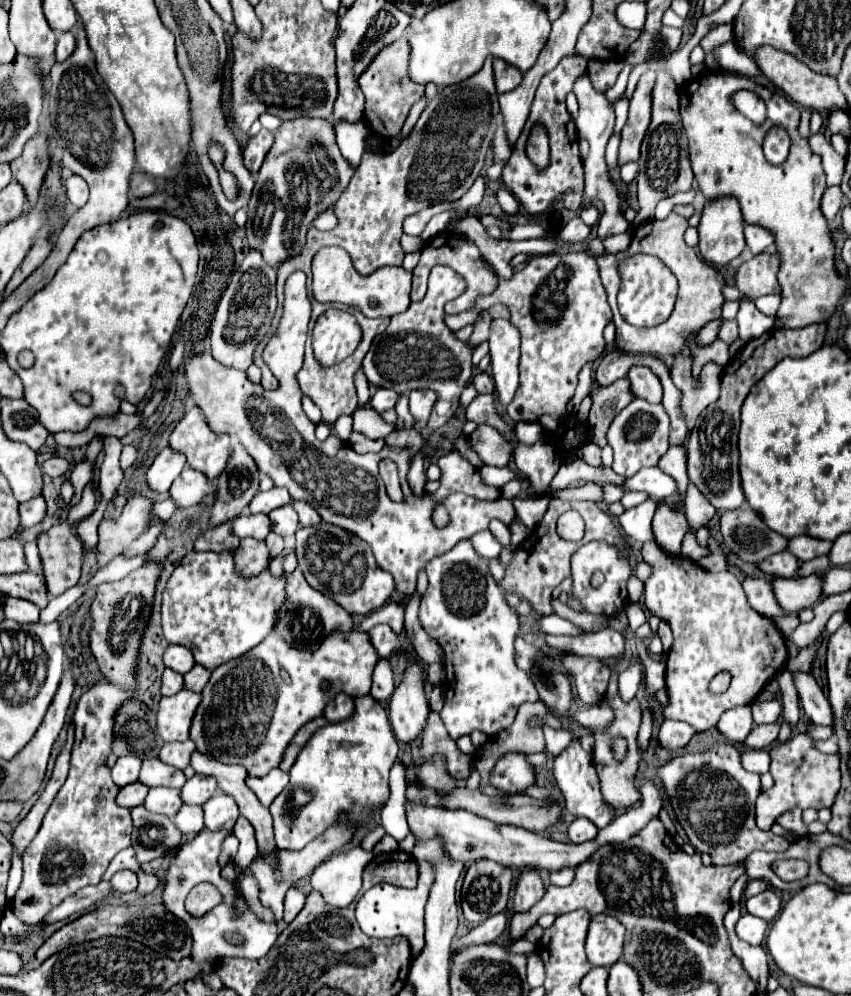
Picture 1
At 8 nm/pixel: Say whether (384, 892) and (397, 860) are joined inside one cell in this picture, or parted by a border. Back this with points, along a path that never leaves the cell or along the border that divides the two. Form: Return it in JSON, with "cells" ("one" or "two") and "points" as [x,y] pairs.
{"cells":"two","points":[[356,901],[360,900],[363,894],[373,886],[383,882],[390,883],[398,888],[416,888],[419,877],[417,860]]}

